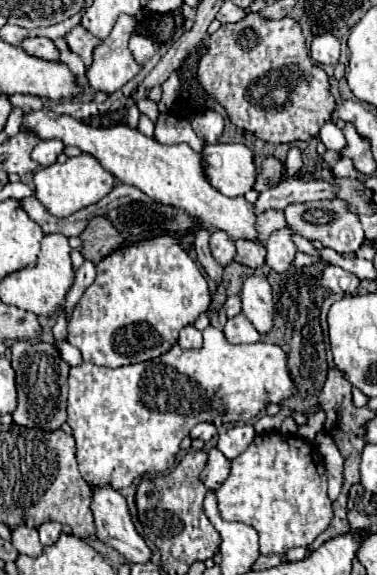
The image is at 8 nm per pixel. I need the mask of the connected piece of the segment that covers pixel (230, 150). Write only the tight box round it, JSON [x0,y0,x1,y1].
[206,143,256,197]

